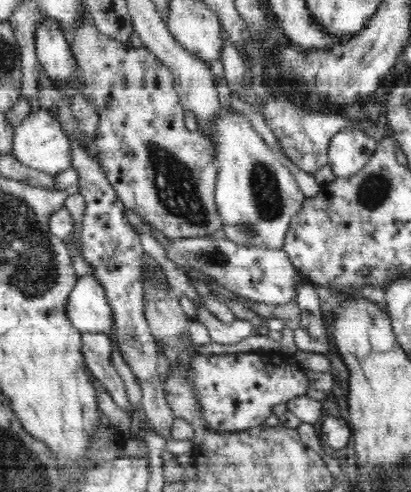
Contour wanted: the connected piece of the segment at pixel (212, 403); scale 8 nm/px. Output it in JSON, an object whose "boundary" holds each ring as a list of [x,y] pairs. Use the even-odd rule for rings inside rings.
{"boundary":[[[256,351],[240,355],[194,355],[190,359],[192,385],[205,427],[214,431],[246,431],[258,427],[270,417],[276,405],[306,394],[311,387],[305,371],[296,365],[274,365]]]}

